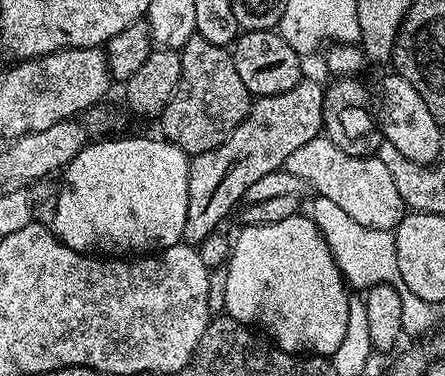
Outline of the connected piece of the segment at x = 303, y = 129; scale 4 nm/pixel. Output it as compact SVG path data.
M304 78L300 80L297 86L293 86L293 90L285 90L285 94L273 94L272 96L258 97L252 103L249 114L237 126L237 130L233 130L233 134L229 138L225 138L225 142L221 142L221 146L217 146L213 150L205 150L205 154L200 156L190 157L189 160L189 206L185 210L185 230L183 231L183 240L192 246L198 246L203 239L209 237L211 234L216 233L220 227L219 223L230 214L235 208L235 203L238 200L242 201L246 197L249 186L253 186L253 182L258 182L259 179L265 178L265 174L273 174L280 171L286 165L289 154L293 154L293 150L297 150L300 146L305 146L305 142L309 142L313 138L317 138L323 132L323 89L322 83L318 84L315 80Z

